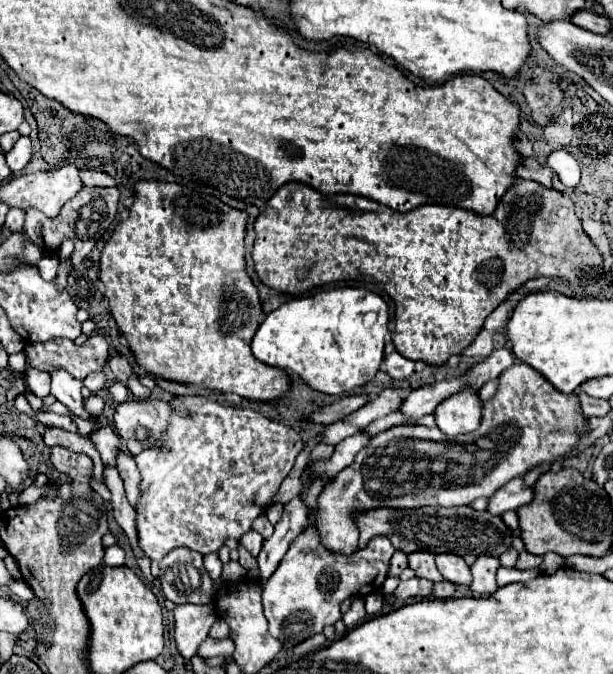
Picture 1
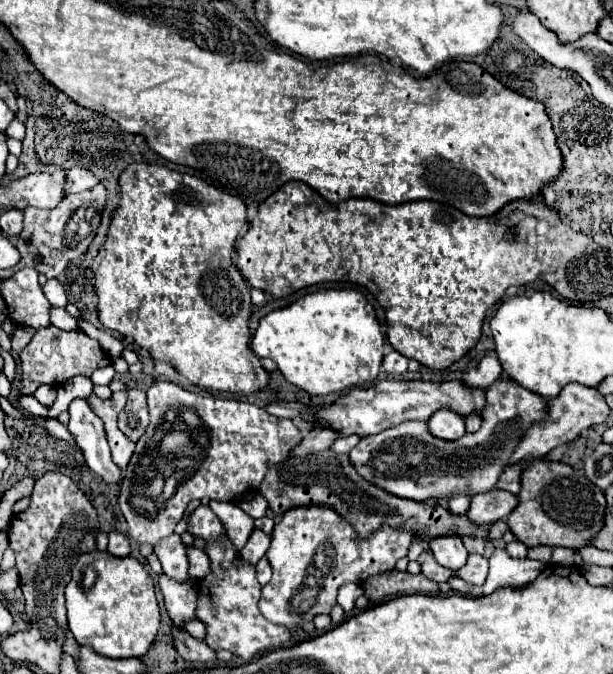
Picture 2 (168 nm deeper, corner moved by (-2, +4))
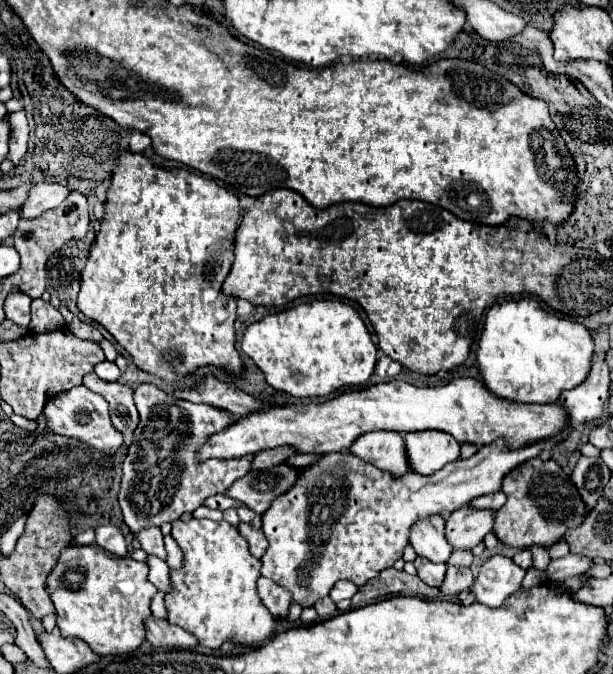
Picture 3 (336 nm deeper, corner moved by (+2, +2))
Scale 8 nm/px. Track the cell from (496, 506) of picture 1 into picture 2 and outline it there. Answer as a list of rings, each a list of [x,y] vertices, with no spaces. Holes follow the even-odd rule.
[[[491,489],[481,495],[471,497],[471,507],[467,511],[469,519],[475,523],[495,523],[499,519],[507,519],[509,513],[517,507],[519,497],[503,491],[503,489]]]

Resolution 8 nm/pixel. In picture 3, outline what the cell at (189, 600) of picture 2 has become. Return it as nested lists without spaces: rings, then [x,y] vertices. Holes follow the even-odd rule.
[[[147,555],[145,559],[147,567],[149,567],[149,581],[163,593],[167,593],[171,589],[171,579],[169,579],[169,567],[163,559],[159,557],[151,557]]]

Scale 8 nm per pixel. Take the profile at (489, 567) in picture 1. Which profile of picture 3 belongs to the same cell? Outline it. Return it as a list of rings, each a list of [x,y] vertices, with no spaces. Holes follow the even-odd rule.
[[[449,567],[445,581],[439,585],[439,591],[445,597],[455,597],[461,591],[469,589],[471,585],[473,585],[473,573],[469,567]]]

